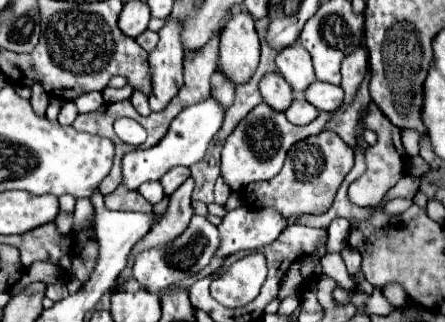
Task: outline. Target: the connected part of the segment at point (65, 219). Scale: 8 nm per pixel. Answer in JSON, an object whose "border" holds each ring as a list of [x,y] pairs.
{"border":[[[60,212],[56,216],[56,224],[58,224],[58,230],[62,234],[66,234],[66,232],[72,230],[72,222],[74,222],[74,214],[70,214],[70,212]]]}

